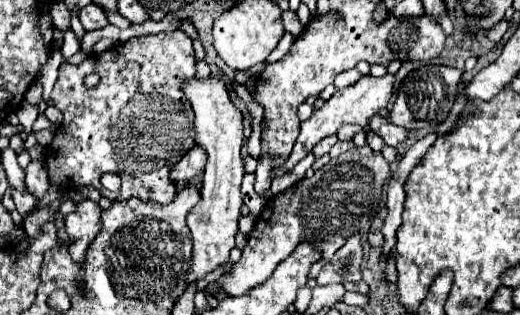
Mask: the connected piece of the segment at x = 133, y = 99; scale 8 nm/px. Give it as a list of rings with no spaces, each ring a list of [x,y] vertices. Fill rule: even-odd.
[[[183,30],[131,38],[103,54],[87,54],[79,66],[63,62],[55,88],[51,92],[51,100],[63,114],[63,122],[55,130],[53,142],[47,146],[45,166],[51,184],[61,186],[63,190],[93,186],[109,200],[127,200],[131,196],[137,196],[141,200],[169,204],[177,192],[175,184],[169,180],[169,172],[195,146],[193,110],[183,94],[183,84],[193,76],[193,44]],[[89,74],[97,74],[101,78],[93,88],[87,88],[83,82],[83,78]],[[105,172],[121,176],[123,186],[119,192],[109,192],[101,186],[99,180]]]

